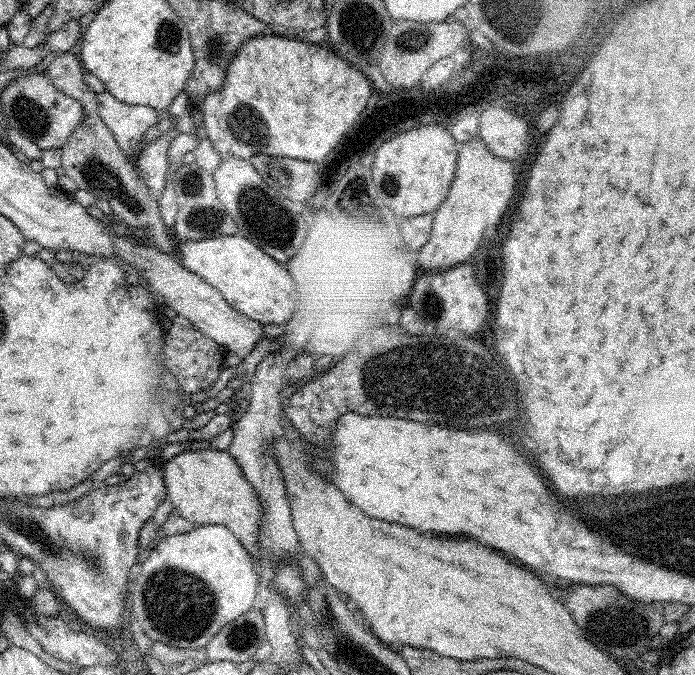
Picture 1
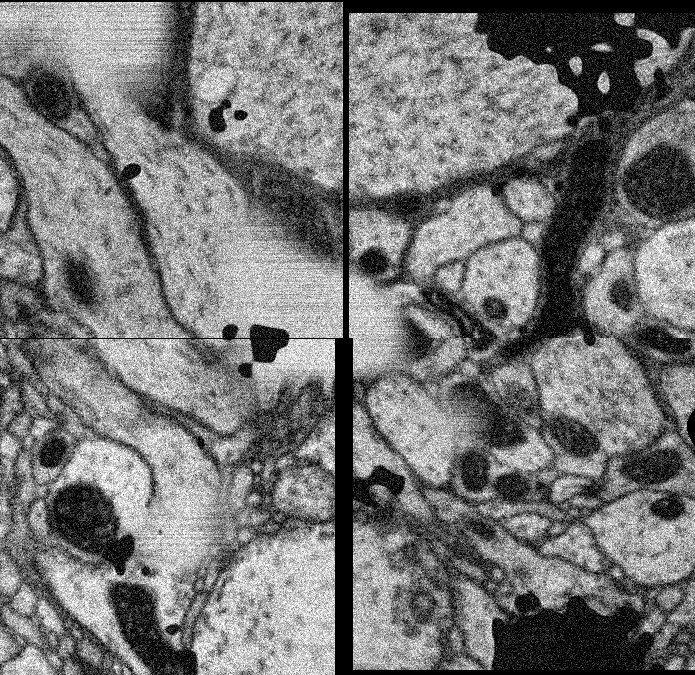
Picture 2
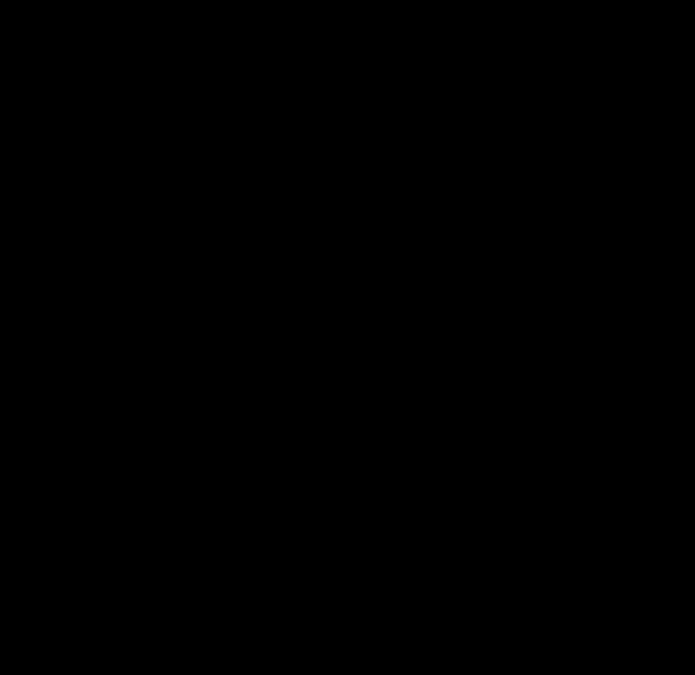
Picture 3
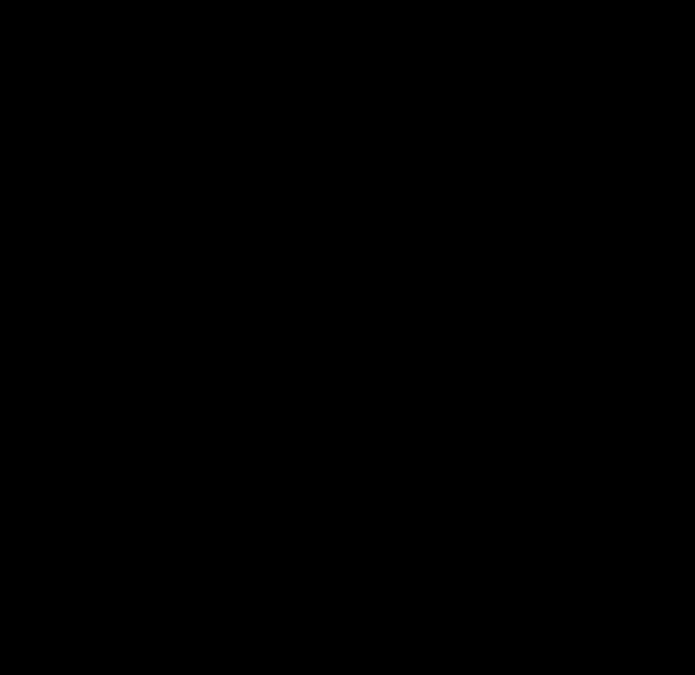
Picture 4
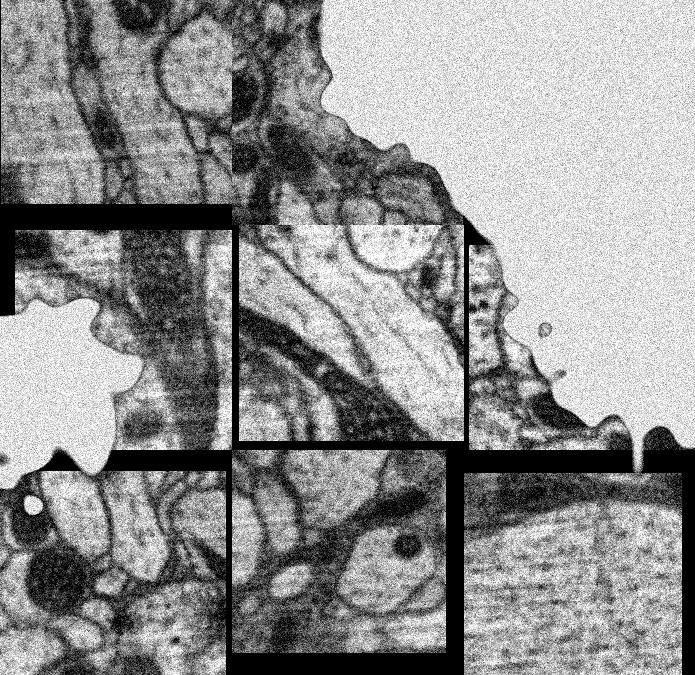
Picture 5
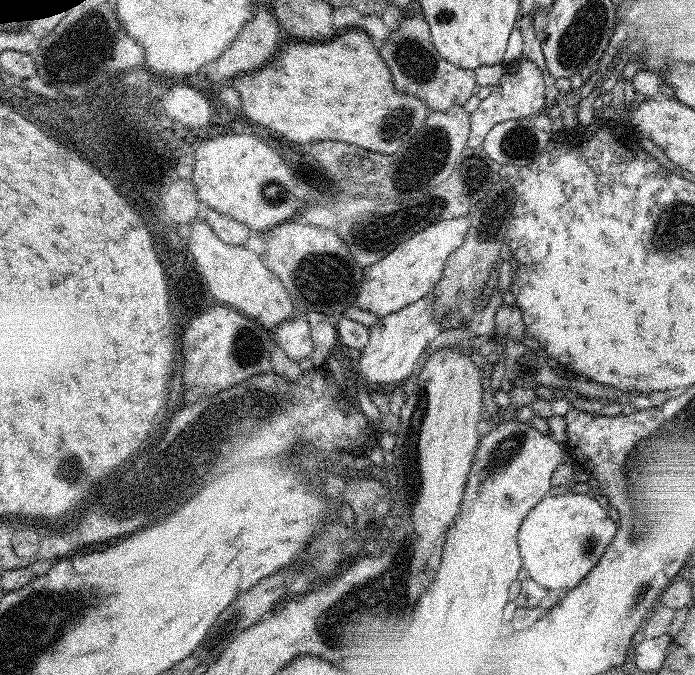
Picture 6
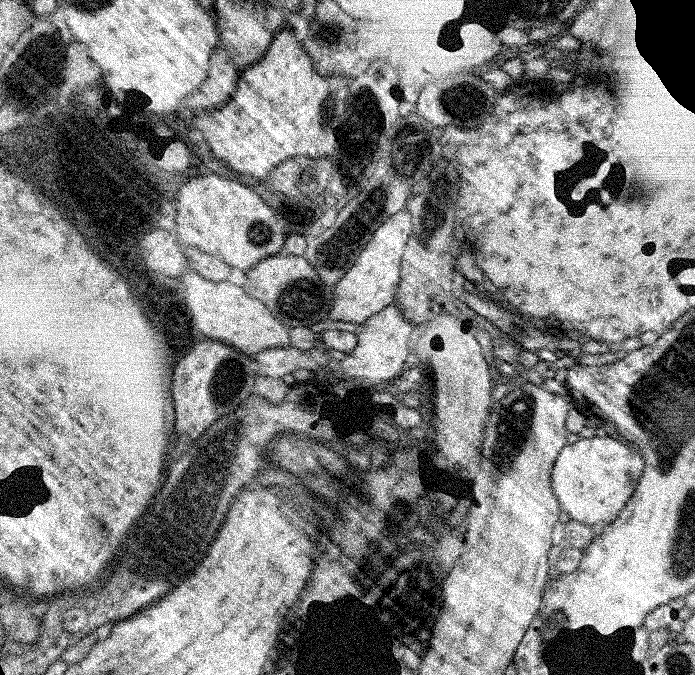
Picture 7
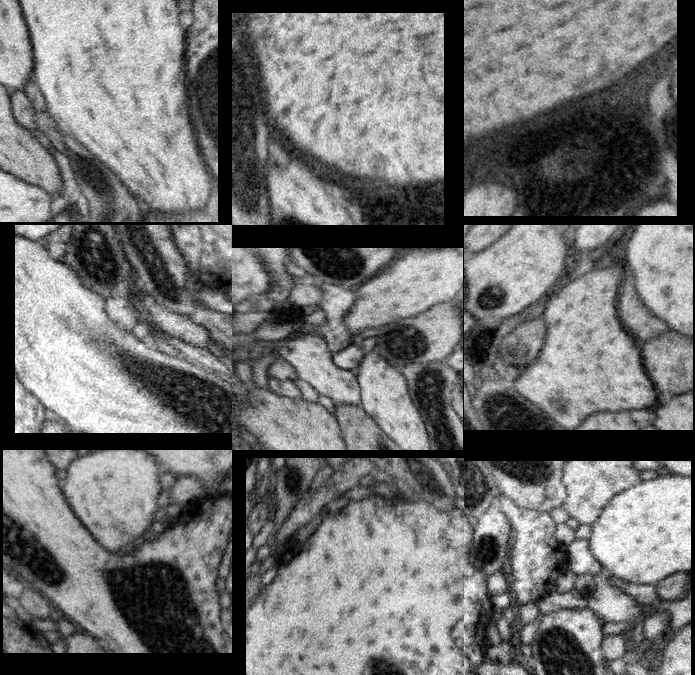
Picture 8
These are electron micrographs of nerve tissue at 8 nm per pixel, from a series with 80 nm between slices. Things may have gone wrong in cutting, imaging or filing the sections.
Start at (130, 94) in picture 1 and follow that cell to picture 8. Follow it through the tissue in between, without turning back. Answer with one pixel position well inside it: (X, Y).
(653, 529)

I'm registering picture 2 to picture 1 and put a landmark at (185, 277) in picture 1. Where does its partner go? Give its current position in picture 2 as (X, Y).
(415, 490)

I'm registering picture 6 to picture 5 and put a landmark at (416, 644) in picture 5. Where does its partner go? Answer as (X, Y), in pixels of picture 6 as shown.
(190, 246)

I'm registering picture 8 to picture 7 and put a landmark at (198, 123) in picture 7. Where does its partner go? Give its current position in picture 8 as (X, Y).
(610, 270)

